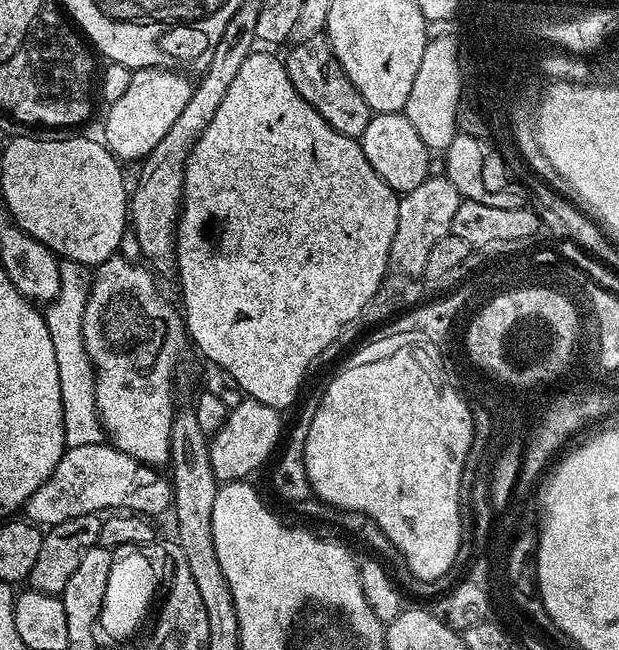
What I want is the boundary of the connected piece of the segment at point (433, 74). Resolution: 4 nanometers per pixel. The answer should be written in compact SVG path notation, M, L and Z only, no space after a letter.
M433 35L426 50L422 50L422 63L418 65L418 74L414 77L414 86L410 86L410 98L406 98L403 114L410 118L410 126L418 130L418 138L433 153L443 153L450 142L458 135L456 111L460 108L460 91L464 80L460 77L460 48L452 36Z

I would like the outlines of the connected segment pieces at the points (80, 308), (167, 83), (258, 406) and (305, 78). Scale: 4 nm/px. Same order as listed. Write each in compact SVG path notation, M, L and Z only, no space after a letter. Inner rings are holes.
M60 260L60 286L58 294L43 311L47 330L53 339L57 355L58 386L62 386L62 422L64 443L67 447L105 443L106 433L96 409L96 371L86 352L82 336L83 314L88 301L89 281L84 280L85 265L73 260Z
M168 66L158 68L137 68L130 78L130 87L118 102L107 105L108 117L104 120L103 143L109 152L121 162L143 161L166 138L170 126L182 114L186 102L190 102L194 84L190 79L180 80L179 71Z
M244 398L241 401L241 404L233 403L229 407L226 422L208 442L208 461L210 466L214 466L214 474L220 482L247 481L251 472L258 471L264 463L267 465L273 459L282 440L281 413L277 409L257 400ZM276 443L278 443L277 448ZM272 451L274 451L273 456Z
M323 35L306 38L293 43L288 50L284 69L288 72L290 82L294 82L294 90L298 90L301 98L310 106L314 106L314 110L318 110L318 114L326 118L328 125L338 130L338 134L346 134L353 138L363 136L366 126L372 121L374 115L372 107L366 102L366 98L362 98L362 94L358 94L354 82L346 78L327 39Z

